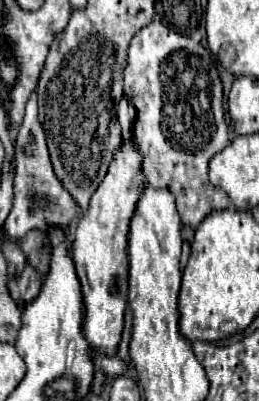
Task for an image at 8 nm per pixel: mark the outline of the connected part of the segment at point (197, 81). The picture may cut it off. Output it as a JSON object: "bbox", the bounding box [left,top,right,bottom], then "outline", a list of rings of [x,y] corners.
{"bbox":[125,22,229,228],"outline":[[[151,22],[131,40],[125,98],[133,110],[133,136],[143,158],[143,174],[149,186],[165,186],[175,194],[181,222],[197,228],[209,212],[225,210],[229,196],[211,186],[207,176],[213,154],[229,144],[223,84],[211,52],[161,22]]]}

